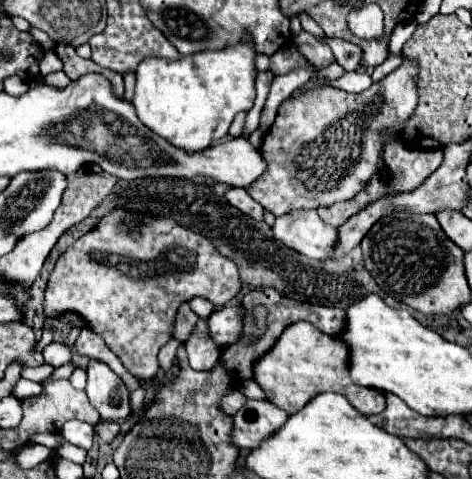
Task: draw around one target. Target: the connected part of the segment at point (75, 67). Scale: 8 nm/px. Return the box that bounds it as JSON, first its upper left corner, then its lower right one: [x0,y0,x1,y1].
[58,48,104,80]

